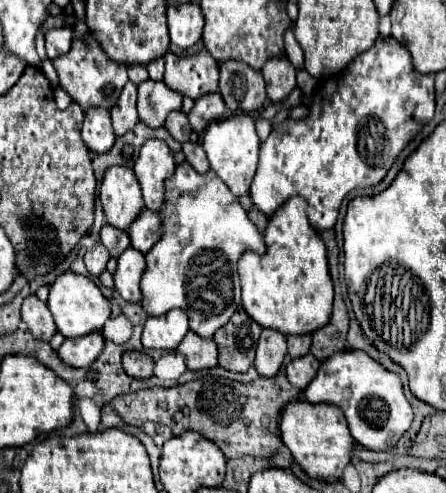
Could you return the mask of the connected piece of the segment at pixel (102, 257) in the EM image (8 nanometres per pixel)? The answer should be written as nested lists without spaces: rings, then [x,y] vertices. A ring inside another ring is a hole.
[[[96,244],[94,250],[88,250],[86,256],[84,256],[84,262],[86,262],[86,268],[92,276],[100,276],[104,270],[106,270],[106,264],[110,260],[110,254],[108,250],[104,250],[102,244]]]

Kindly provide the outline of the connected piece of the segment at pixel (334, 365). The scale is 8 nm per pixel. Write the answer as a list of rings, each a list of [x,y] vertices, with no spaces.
[[[344,350],[328,358],[304,390],[304,398],[312,404],[328,402],[338,406],[348,420],[354,440],[368,450],[388,450],[396,446],[412,424],[412,406],[402,392],[400,376],[388,372],[360,350]]]

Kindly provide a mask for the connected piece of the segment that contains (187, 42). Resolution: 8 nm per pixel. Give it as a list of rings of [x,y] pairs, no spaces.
[[[190,2],[180,6],[170,6],[166,10],[166,18],[168,18],[170,42],[174,42],[180,50],[192,48],[202,38],[204,16],[200,14],[198,4]]]

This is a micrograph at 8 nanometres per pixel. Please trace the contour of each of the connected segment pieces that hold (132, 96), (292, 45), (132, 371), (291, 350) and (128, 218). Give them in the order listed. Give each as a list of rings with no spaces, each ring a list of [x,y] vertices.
[[[128,82],[116,102],[116,106],[110,110],[112,126],[116,136],[124,136],[128,130],[132,130],[138,124],[138,112],[136,112],[136,86]]]
[[[292,27],[288,28],[284,34],[284,45],[286,56],[288,57],[288,60],[292,62],[292,66],[294,66],[296,70],[304,68],[304,54],[302,54],[302,48],[300,48],[298,40],[294,38]]]
[[[124,352],[124,372],[138,380],[148,380],[154,374],[154,360],[146,352]]]
[[[288,336],[288,354],[290,358],[300,358],[304,354],[310,352],[310,344],[312,344],[312,336]]]
[[[112,166],[100,186],[100,202],[106,222],[120,230],[128,230],[136,216],[144,210],[140,184],[128,166]]]

